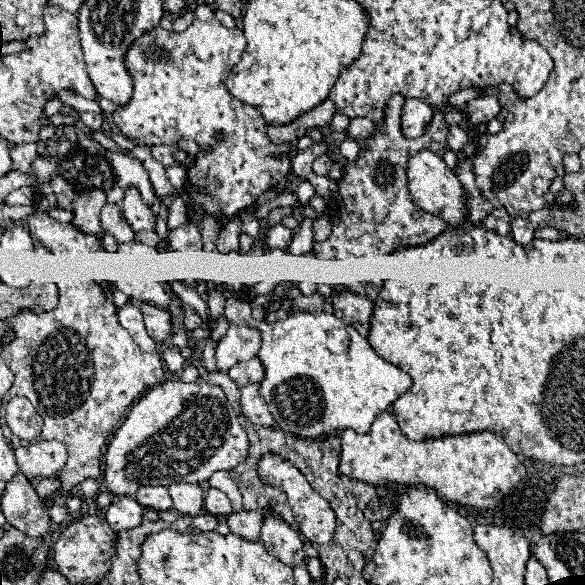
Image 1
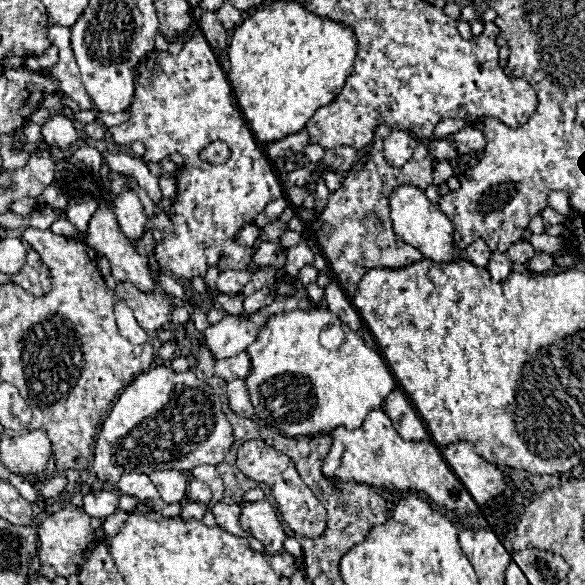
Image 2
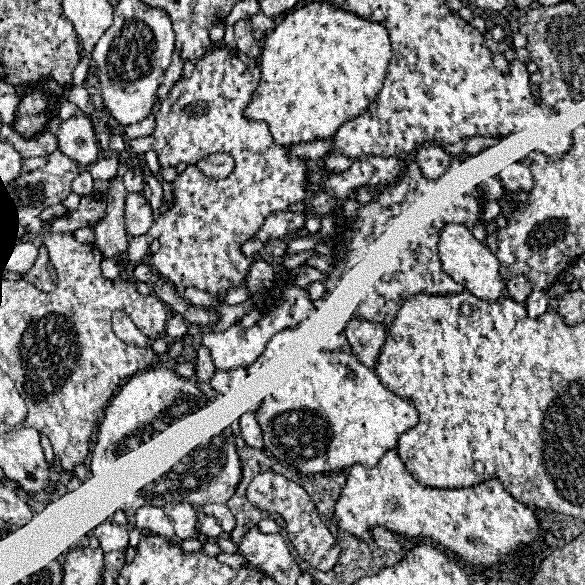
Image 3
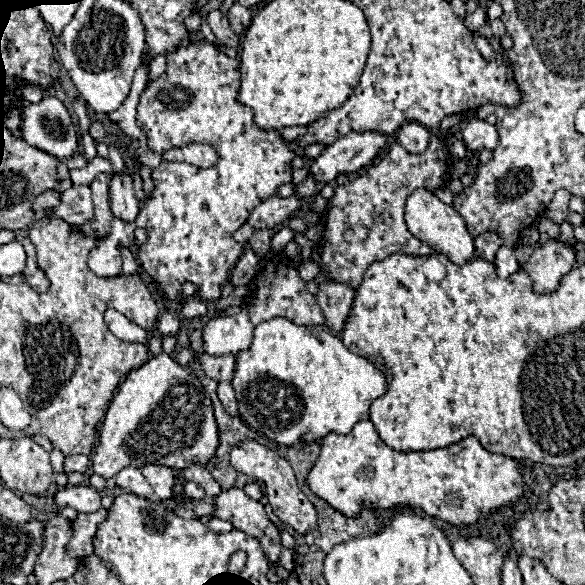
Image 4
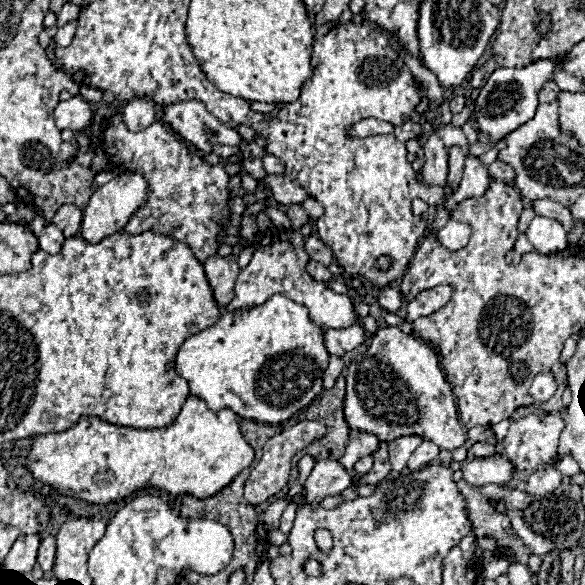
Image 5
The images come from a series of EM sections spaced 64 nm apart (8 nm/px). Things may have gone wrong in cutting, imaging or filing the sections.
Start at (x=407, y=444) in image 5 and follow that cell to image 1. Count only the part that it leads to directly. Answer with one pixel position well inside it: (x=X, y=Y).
(x=188, y=499)

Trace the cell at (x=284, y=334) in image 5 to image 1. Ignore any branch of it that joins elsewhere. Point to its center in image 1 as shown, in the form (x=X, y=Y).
(x=312, y=392)

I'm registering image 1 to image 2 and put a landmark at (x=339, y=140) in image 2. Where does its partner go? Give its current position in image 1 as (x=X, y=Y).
(x=359, y=111)

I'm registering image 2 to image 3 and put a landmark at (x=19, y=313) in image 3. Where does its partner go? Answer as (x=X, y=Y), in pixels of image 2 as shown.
(x=19, y=318)

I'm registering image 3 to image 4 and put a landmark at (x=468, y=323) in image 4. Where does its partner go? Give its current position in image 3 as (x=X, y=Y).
(x=492, y=361)

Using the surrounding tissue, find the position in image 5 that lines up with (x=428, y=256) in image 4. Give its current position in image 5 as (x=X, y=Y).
(x=128, y=234)

